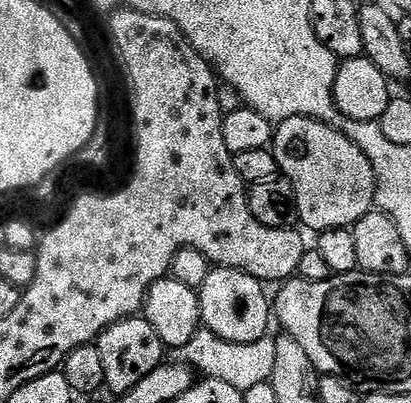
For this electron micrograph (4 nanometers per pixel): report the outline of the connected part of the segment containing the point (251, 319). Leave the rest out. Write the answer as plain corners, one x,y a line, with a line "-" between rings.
211,267
204,286
198,292
202,307
202,322
209,331
215,332
228,342
251,344
267,339
272,324
272,300
266,297
263,281
252,278
235,268

